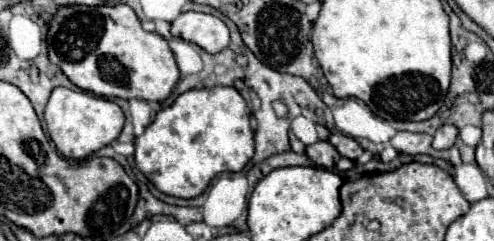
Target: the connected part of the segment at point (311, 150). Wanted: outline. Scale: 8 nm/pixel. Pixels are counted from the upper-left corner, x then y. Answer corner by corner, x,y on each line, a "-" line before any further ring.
318,141
314,145
308,145
306,147
306,155
318,165
318,167
324,167
324,169
332,169
336,165
336,159
340,157
338,151
328,143
328,141

